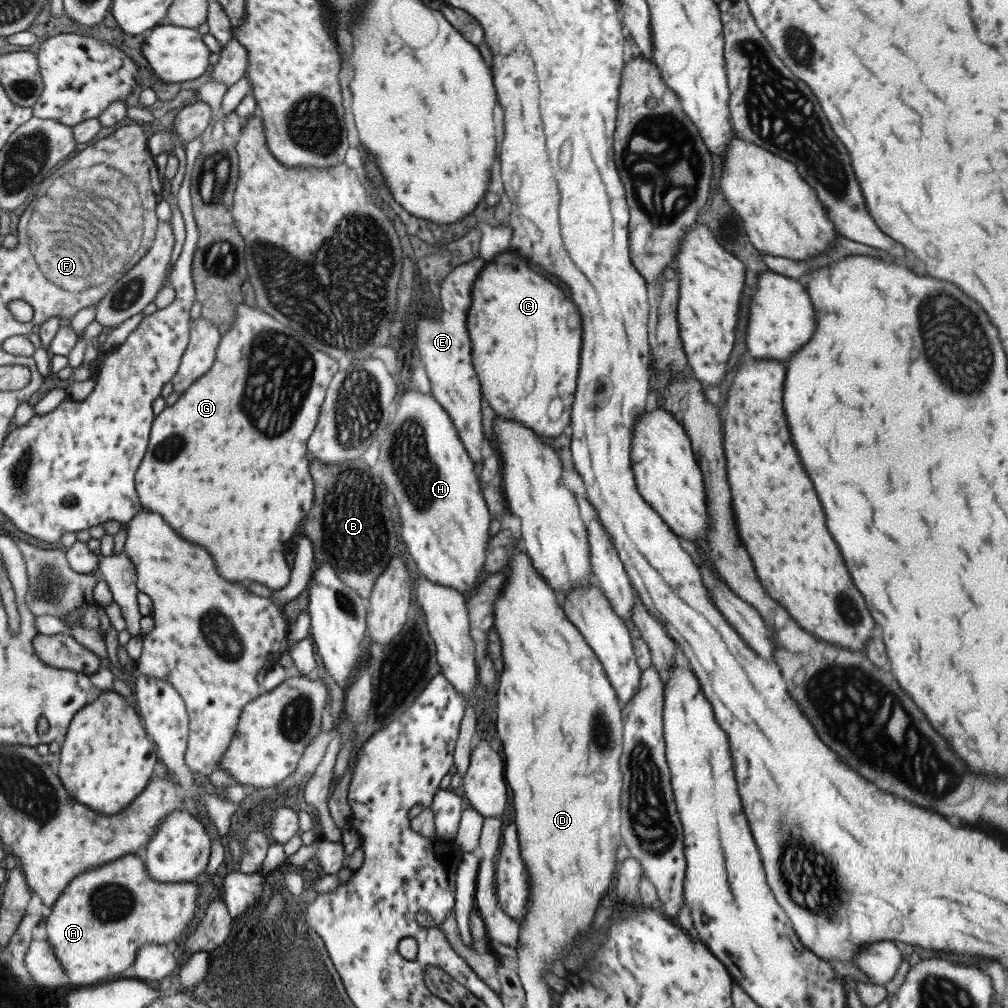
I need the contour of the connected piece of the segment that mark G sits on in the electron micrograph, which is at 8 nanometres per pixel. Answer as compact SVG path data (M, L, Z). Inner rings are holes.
M236 305L234 308L235 320L232 321L232 325L227 333L225 333L220 339L215 361L213 365L210 367L208 372L205 372L204 375L201 376L200 379L195 380L182 394L180 394L179 399L172 406L166 407L160 414L155 416L154 422L151 426L151 431L149 434L149 443L146 455L141 460L140 466L138 467L137 473L135 474L135 489L137 490L137 495L139 496L139 501L141 502L142 507L146 507L149 511L160 514L184 540L188 540L191 543L196 543L197 545L204 546L208 552L210 552L210 556L214 556L214 562L216 562L216 568L218 568L218 574L225 578L228 581L252 581L255 583L264 584L272 591L284 588L290 580L291 577L291 569L288 567L286 563L286 558L284 555L288 552L289 547L291 545L291 540L293 538L294 531L299 527L301 521L305 518L314 502L314 481L309 471L309 450L307 446L307 440L309 436L312 434L312 428L316 426L316 418L318 418L318 414L320 414L320 406L324 404L324 396L326 396L326 390L328 390L328 384L330 384L330 380L332 380L332 376L334 376L334 372L338 370L338 362L334 360L334 358L330 358L328 354L324 354L324 352L318 352L316 348L310 348L310 344L306 344L302 338L298 338L298 334L296 334L296 340L292 340L292 330L288 328L288 326L284 326L278 322L273 316L264 313L262 310L256 308L254 310L253 306L246 305Z

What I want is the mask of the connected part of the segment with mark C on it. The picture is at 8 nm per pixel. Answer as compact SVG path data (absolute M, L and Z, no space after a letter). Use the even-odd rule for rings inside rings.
M507 249L506 251L500 252L492 260L486 261L483 269L476 277L473 290L471 291L470 309L468 310L467 316L467 329L471 340L472 364L480 381L481 393L486 397L486 400L488 400L496 415L518 421L524 426L531 428L540 436L556 437L562 434L566 426L571 424L571 410L577 387L582 346L582 318L574 301L562 293L558 289L558 285L554 285L550 280L536 274L534 270L528 268L528 261L530 260L525 259L520 252Z

